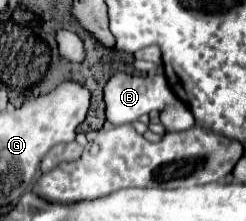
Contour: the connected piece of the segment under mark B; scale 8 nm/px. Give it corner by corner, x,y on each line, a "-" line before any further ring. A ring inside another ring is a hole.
116,73
104,87
104,101
106,101
106,119
112,125
134,123
136,119
140,119
142,115
148,115
150,111
160,113
161,122
167,132
182,131
194,125
194,115
170,91
166,77
132,77
126,73

